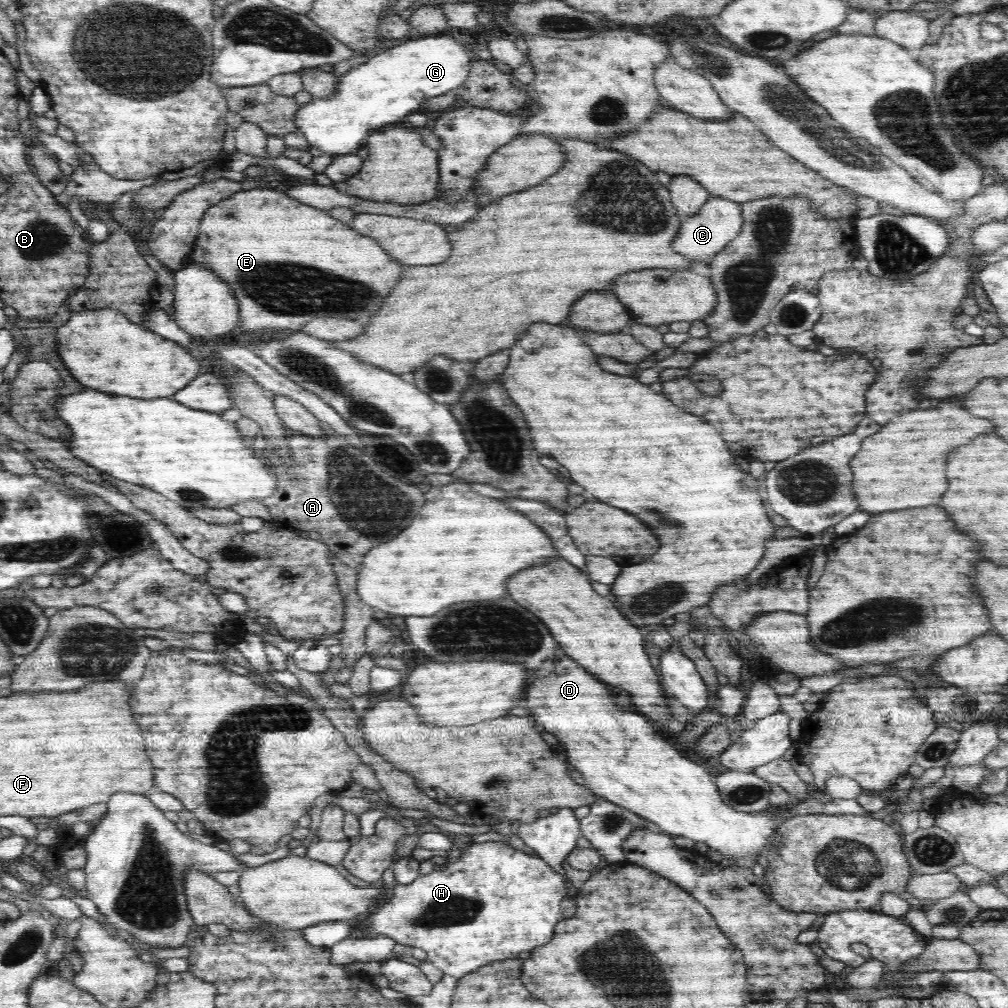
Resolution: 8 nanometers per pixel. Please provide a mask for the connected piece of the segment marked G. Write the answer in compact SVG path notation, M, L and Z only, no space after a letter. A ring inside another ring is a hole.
M448 31L441 34L410 38L399 43L390 43L389 48L376 52L371 56L368 62L361 64L355 69L351 69L346 72L345 75L338 76L336 78L336 90L334 90L334 94L332 94L332 96L328 96L328 98L312 98L313 101L311 103L308 103L303 107L299 107L298 112L296 112L295 124L298 126L299 133L305 136L309 144L322 150L323 152L331 153L334 156L356 153L359 147L364 145L367 136L371 132L374 132L374 130L382 128L382 126L392 124L392 122L396 124L400 118L409 116L410 113L421 111L420 107L427 99L446 94L446 92L450 92L450 90L454 90L454 88L462 86L462 84L466 82L468 74L470 74L470 60L472 57L474 57L474 55L470 52L470 47L468 45L462 45L459 37Z

